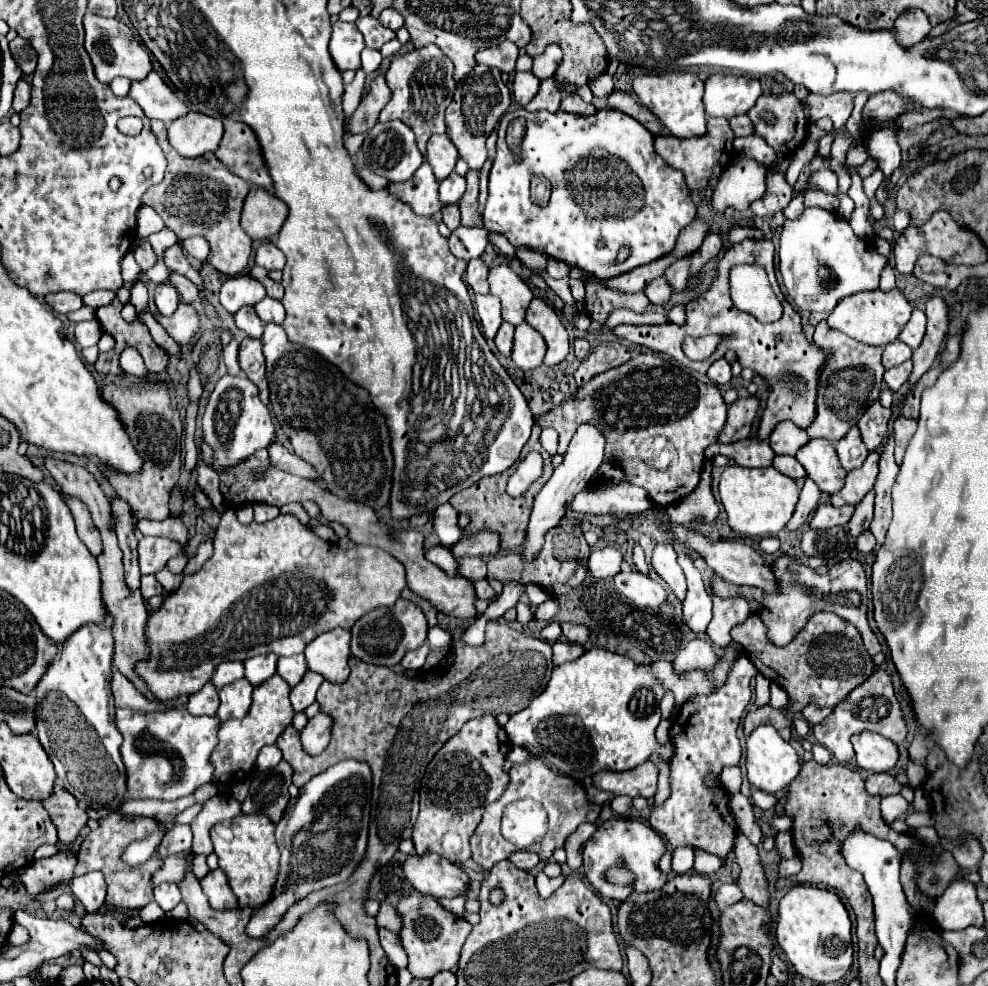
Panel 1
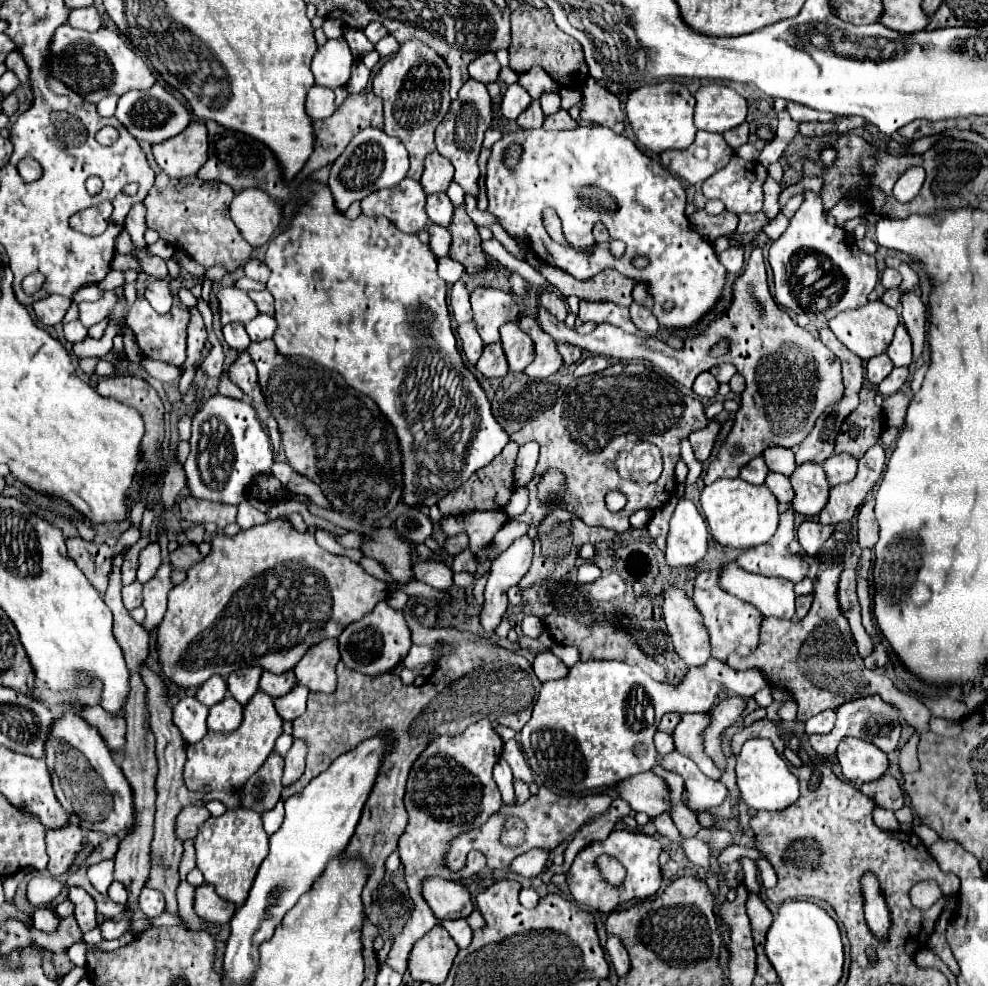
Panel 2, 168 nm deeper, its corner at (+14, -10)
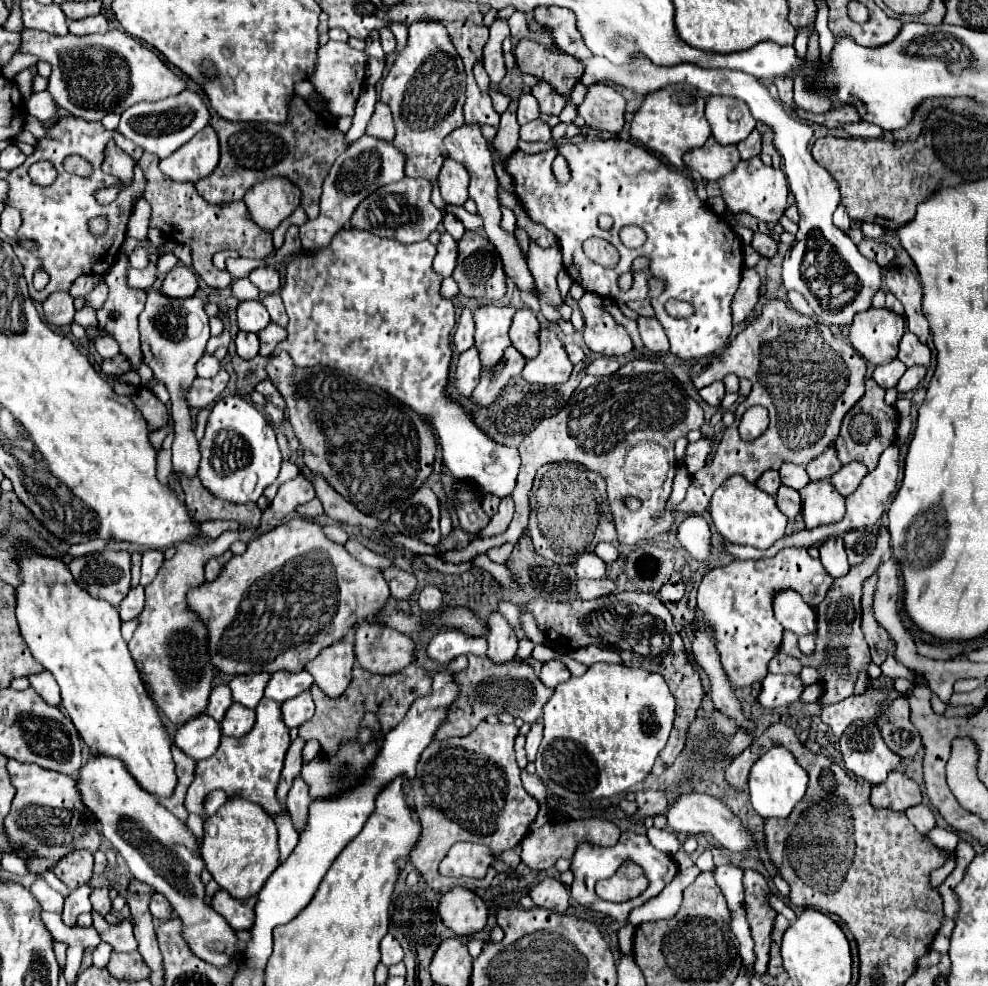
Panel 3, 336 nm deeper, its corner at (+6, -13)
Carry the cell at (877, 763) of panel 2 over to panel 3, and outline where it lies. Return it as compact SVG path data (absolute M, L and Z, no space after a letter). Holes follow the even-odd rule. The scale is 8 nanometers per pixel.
M855 720L839 740L845 768L855 776L881 784L887 774L897 768L899 756L887 748L881 730L873 720Z

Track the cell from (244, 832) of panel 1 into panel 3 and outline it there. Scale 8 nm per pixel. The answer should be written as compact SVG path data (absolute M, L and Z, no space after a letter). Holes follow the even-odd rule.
M233 796L221 810L217 810L217 814L205 818L201 854L213 880L233 898L245 900L257 896L261 886L279 866L277 826L259 804Z

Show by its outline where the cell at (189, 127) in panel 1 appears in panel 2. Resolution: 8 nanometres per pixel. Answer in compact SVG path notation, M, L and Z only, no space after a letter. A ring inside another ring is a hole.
M195 119L179 135L153 145L157 165L173 179L195 175L207 161L207 129Z

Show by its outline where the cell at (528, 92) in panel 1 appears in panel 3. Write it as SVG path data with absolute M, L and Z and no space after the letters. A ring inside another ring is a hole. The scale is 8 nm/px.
M521 94L519 98L519 110L517 110L517 120L519 124L527 124L531 120L537 120L541 116L537 100L533 98L533 94Z

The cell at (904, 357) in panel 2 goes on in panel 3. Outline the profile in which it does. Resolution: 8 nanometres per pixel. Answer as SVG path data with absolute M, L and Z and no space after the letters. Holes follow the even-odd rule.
M905 332L905 336L901 338L901 344L899 344L899 356L897 356L905 366L915 366L915 364L921 364L921 366L929 366L929 360L931 360L931 352L929 348L919 342L919 338L911 332Z

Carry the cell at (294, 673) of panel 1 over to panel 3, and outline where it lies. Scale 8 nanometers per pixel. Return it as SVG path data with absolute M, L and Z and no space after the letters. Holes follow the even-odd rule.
M307 670L301 672L275 672L265 688L265 698L271 698L275 702L285 702L289 698L295 698L297 694L309 690L309 686L313 684L313 676Z

